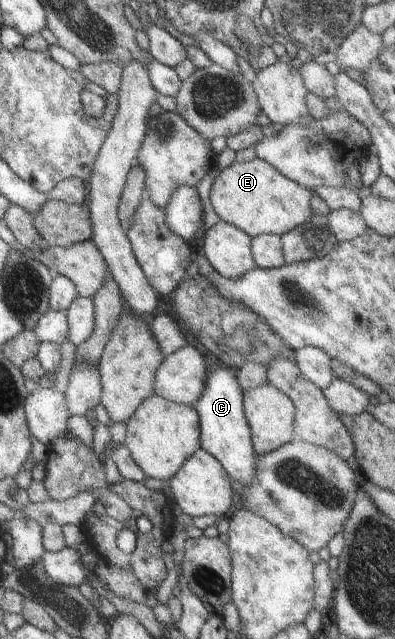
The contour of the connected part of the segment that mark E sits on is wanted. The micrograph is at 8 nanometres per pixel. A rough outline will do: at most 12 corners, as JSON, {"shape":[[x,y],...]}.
{"shape":[[257,157],[233,161],[209,190],[219,221],[251,238],[312,213],[308,188]]}

